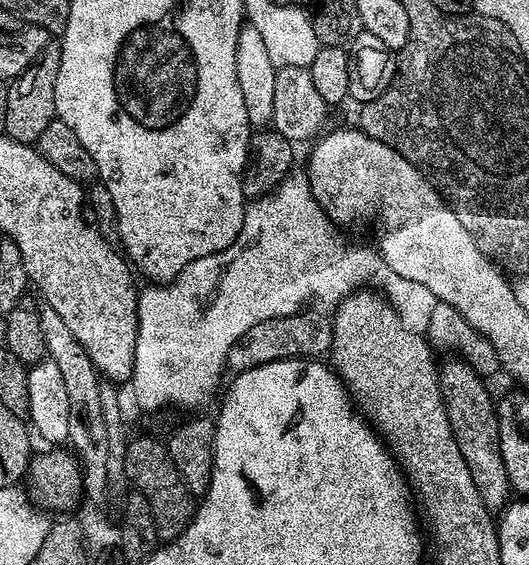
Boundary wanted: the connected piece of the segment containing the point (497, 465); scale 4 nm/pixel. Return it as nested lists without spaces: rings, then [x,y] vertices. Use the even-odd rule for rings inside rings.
[[[448,358],[439,365],[440,393],[446,406],[446,418],[450,418],[450,426],[454,434],[454,442],[458,442],[458,450],[462,450],[462,458],[466,458],[466,466],[470,470],[470,478],[474,478],[474,486],[478,486],[478,494],[482,494],[482,502],[486,502],[488,511],[496,514],[509,503],[510,485],[506,474],[506,462],[502,462],[500,439],[498,438],[498,418],[494,396],[488,393],[485,377],[478,375],[465,360]]]

